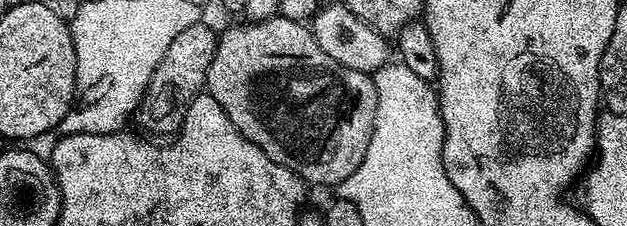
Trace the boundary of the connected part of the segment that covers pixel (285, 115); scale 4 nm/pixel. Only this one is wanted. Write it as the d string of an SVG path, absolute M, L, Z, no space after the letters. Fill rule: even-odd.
M277 16L243 25L219 31L214 60L210 64L206 83L207 93L212 94L214 100L218 100L218 104L222 104L222 112L226 112L226 116L230 116L230 124L234 124L234 128L238 128L238 132L242 136L246 136L246 140L258 144L258 148L265 150L278 164L294 171L298 177L304 179L305 183L312 185L313 182L316 186L339 187L340 182L346 180L346 176L350 176L354 172L354 168L358 168L358 164L362 164L362 156L366 156L366 148L370 148L370 136L374 132L374 120L376 119L375 81L369 75L358 72L354 68L346 68L342 64L338 64L338 60L334 60L334 56L326 56L326 52L322 52L322 48L318 48L318 40L314 40L311 29L305 23Z

